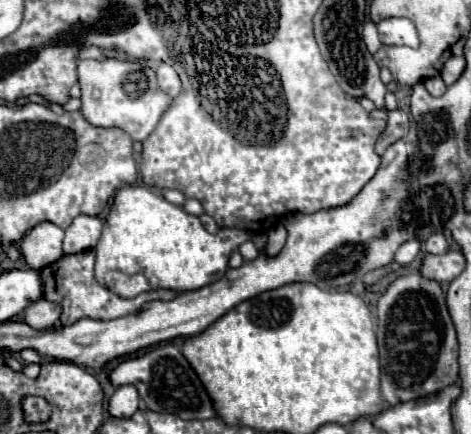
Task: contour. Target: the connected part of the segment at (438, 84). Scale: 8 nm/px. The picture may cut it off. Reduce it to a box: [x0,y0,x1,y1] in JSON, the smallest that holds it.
[425,77,447,97]

